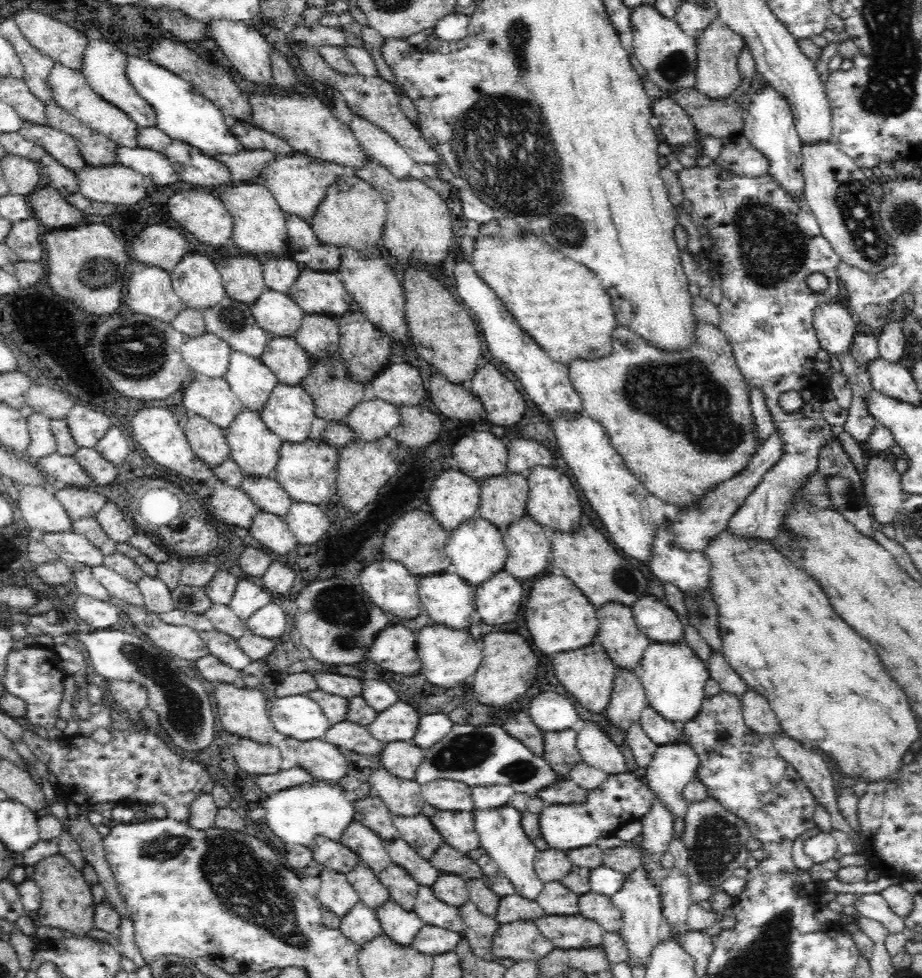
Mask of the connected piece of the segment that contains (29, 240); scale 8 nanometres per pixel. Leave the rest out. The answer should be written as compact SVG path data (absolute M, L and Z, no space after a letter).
M34 216L13 222L5 243L14 250L20 261L38 262L42 259L44 249L38 239L39 224Z

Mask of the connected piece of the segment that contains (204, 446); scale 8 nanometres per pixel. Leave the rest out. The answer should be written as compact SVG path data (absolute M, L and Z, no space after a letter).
M188 415L183 431L195 455L210 468L230 457L225 431L207 417Z

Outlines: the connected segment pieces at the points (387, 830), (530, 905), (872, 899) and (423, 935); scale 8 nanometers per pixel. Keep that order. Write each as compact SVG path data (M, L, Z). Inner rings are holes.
M368 795L363 800L355 799L354 820L371 828L382 840L396 840L400 831L394 826L393 814L380 798Z
M518 893L500 897L495 919L500 924L516 920L536 920L545 915L544 909L534 900L520 896Z
M881 893L856 894L852 905L860 916L881 922L892 934L904 932L905 918L890 909Z
M423 924L414 936L410 946L420 952L430 954L433 958L435 955L440 955L440 953L454 951L461 938L461 934L453 930Z

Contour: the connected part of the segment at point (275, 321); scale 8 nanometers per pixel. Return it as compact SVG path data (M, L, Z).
M266 288L250 304L250 308L259 327L270 337L294 338L297 328L300 328L300 322L305 316L303 310L288 293L276 292L275 289L270 288Z

